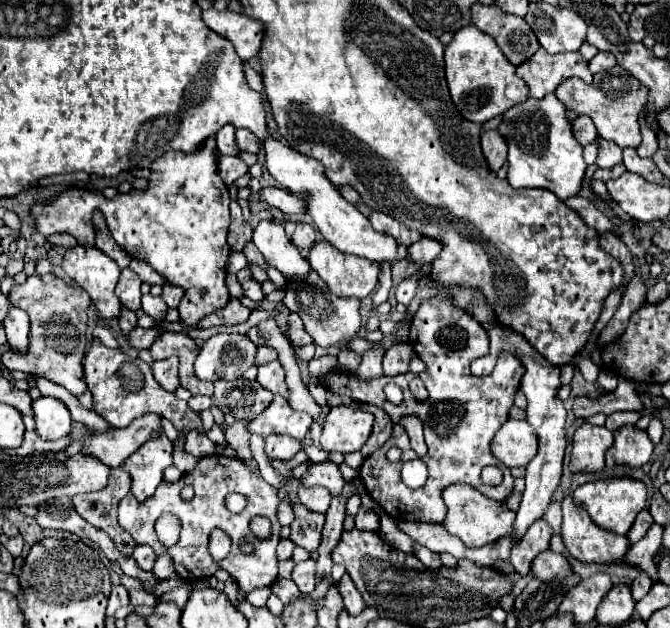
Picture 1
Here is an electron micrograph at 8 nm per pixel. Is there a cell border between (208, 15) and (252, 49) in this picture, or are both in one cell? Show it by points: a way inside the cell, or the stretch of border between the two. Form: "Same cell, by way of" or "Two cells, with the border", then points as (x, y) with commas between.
Same cell, by way of (225, 23), (237, 40)

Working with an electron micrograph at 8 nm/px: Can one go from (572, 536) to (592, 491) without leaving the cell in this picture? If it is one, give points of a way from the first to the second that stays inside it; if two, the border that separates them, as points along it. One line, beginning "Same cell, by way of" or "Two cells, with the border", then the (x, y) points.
Two cells, with the border (572, 495), (575, 506), (587, 512), (597, 526), (615, 534), (627, 535)

